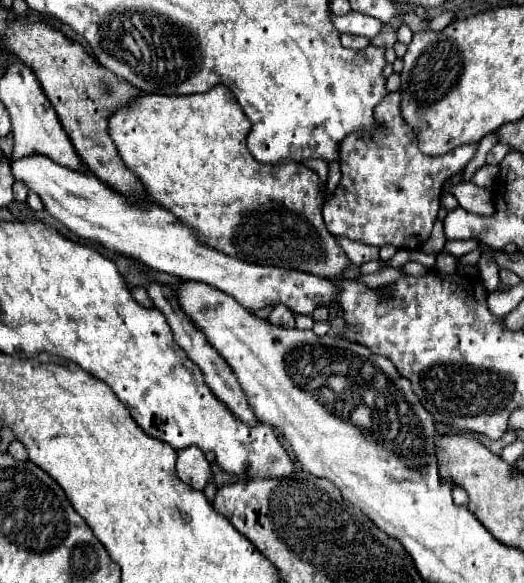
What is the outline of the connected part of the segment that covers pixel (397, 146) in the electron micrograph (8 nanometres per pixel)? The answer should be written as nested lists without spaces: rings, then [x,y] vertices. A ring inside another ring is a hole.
[[[400,90],[390,92],[374,110],[376,118],[386,126],[384,132],[378,132],[372,138],[358,138],[352,134],[340,146],[342,180],[332,200],[324,204],[324,222],[334,236],[346,236],[374,246],[392,244],[406,250],[418,248],[432,232],[444,182],[460,174],[478,152],[476,142],[472,146],[460,146],[444,156],[420,154],[418,136],[400,114],[400,98]],[[350,192],[356,192],[356,202],[350,202]]]

